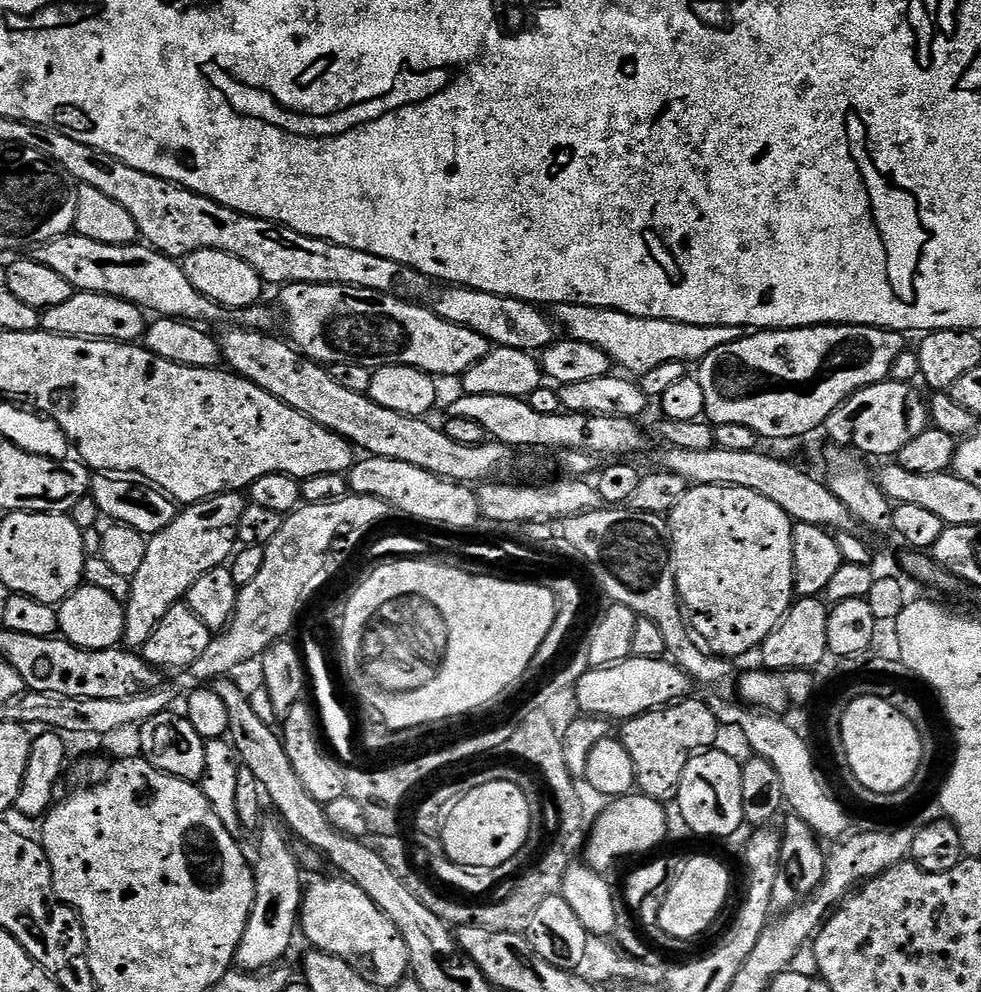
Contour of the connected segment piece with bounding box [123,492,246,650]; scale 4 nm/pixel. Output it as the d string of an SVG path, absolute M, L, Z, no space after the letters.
M223 492L211 496L209 500L189 504L177 511L174 522L170 522L166 530L148 537L146 558L138 574L130 577L132 597L124 610L123 643L129 649L143 649L158 622L166 618L166 610L181 603L187 597L190 586L194 586L206 570L214 570L231 561L238 548L238 526L246 507L245 497L244 500L242 497L240 492Z

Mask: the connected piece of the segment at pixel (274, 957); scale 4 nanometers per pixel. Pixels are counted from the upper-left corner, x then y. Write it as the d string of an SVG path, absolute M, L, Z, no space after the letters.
M276 818L265 819L258 829L258 835L256 860L254 856L256 897L242 934L242 942L238 942L234 961L235 967L241 972L262 972L283 961L280 959L291 950L292 939L298 936L300 904L304 901L306 887L305 881L300 881L300 861L294 848L292 852L293 841L283 823Z

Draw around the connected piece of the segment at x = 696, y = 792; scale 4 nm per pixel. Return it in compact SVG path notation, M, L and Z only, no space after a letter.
M705 750L696 753L686 762L686 770L682 774L680 789L675 803L680 806L682 818L686 818L686 826L697 837L700 836L732 836L745 823L742 810L742 764L728 752Z

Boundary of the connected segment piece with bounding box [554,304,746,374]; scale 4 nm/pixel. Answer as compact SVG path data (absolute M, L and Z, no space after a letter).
M558 304L554 308L557 325L569 328L571 339L581 340L590 346L598 346L612 359L613 365L620 364L625 373L643 374L662 366L662 362L699 362L710 350L741 340L746 334L743 328L723 328L722 326L694 326L679 324L673 320L647 320L631 316L625 312L615 312L609 308L591 308L581 304Z

